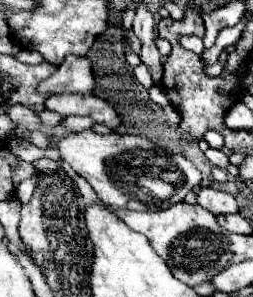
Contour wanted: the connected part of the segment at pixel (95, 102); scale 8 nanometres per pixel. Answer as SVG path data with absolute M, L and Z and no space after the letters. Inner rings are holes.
M70 92L56 94L46 100L46 110L58 112L62 116L70 116L70 114L90 116L96 122L106 124L110 128L120 126L120 118L114 112L114 108L94 94L70 94Z

